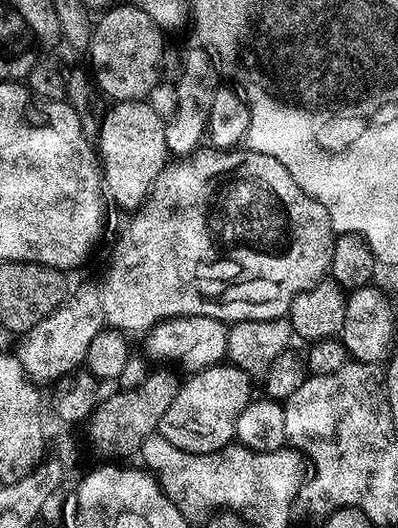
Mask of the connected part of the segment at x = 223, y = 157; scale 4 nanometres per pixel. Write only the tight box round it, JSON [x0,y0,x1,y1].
[26,146,336,382]

